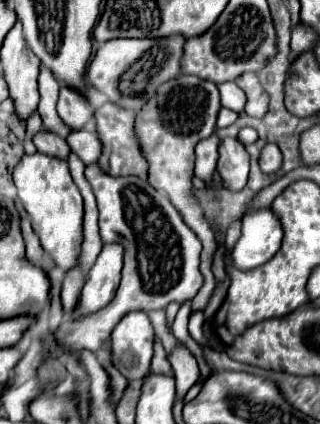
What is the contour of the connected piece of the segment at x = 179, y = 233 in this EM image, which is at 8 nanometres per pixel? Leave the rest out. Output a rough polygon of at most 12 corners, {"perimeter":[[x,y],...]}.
{"perimeter":[[86,167],[102,241],[124,245],[108,307],[56,339],[110,357],[132,311],[184,303],[202,287],[202,243],[136,175]]}

